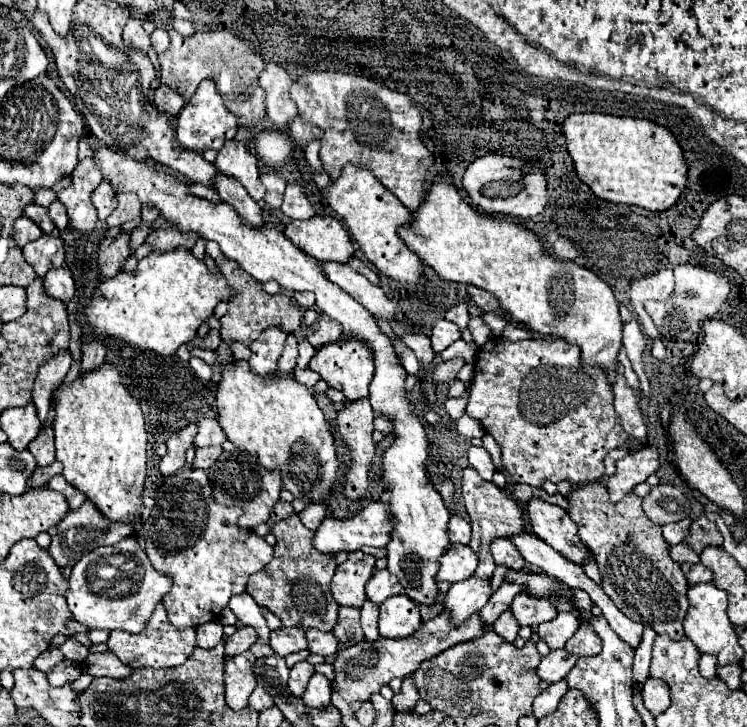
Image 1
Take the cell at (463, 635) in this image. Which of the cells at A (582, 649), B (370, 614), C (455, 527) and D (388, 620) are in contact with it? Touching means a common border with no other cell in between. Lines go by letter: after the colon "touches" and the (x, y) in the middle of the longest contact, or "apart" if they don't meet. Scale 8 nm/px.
A: apart
B: touches (371, 641)
C: apart
D: touches (402, 637)

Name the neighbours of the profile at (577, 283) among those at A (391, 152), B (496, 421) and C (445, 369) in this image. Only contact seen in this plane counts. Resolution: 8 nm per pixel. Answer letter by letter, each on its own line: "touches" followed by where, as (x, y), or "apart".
A: touches (421, 201)
B: touches (580, 353)
C: apart

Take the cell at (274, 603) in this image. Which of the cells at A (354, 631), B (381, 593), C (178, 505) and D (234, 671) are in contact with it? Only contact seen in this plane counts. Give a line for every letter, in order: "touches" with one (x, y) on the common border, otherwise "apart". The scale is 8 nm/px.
A: touches (337, 619)
B: apart
C: touches (261, 569)
D: apart

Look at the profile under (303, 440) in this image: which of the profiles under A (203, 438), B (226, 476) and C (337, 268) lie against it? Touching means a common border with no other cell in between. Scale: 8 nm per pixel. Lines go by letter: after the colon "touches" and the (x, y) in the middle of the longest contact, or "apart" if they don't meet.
A: touches (222, 428)
B: touches (262, 464)
C: apart

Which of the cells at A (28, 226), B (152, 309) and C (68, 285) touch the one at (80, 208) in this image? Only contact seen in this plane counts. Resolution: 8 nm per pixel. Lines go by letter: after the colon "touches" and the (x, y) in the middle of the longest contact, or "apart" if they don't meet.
A: apart
B: apart
C: apart

